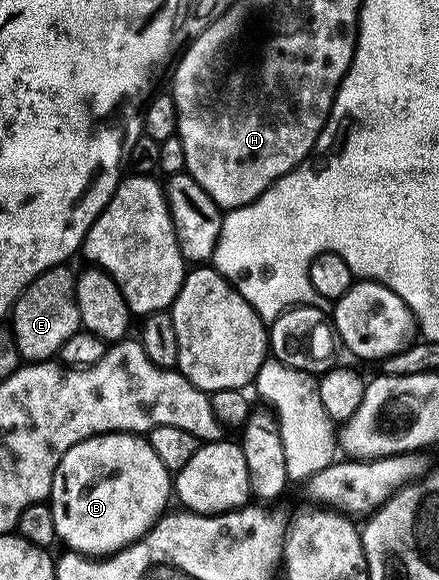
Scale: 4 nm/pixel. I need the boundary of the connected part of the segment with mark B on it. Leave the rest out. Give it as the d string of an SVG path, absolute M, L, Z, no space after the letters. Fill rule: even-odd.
M107 432L104 436L91 436L78 442L78 446L70 446L70 450L62 454L62 462L58 462L50 497L56 539L61 545L65 544L65 549L79 552L81 556L103 558L121 552L152 529L165 515L168 499L171 501L173 496L173 477L143 435Z

